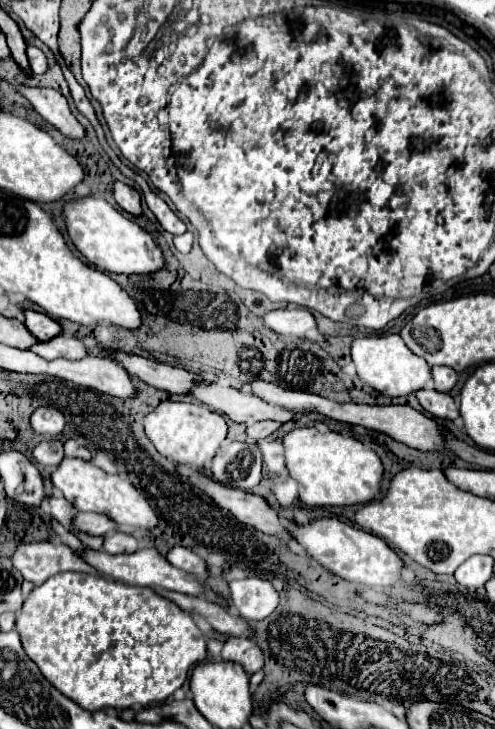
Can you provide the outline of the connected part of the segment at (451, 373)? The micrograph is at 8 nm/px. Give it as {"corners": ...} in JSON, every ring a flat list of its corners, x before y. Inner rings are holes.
{"corners":[[432,367,432,381,434,381,434,389,442,391,442,393,450,393,450,389,456,385,456,371,450,367]]}

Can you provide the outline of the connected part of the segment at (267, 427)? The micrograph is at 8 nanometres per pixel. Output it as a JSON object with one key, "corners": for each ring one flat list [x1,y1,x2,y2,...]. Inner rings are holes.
{"corners":[[260,421,260,423,252,423,248,425,248,439,250,441,260,441,260,439,266,439,268,435,272,435,276,429,280,429,282,423,276,423,276,421]]}

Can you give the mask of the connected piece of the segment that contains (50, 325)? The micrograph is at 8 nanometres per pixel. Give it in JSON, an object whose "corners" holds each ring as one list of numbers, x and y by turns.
{"corners":[[24,311,26,317,26,327,28,331,32,331,32,335,40,341,48,341,54,339,56,335,60,335,62,327,58,321,52,321,52,317,44,315,44,313,36,313,36,311]]}

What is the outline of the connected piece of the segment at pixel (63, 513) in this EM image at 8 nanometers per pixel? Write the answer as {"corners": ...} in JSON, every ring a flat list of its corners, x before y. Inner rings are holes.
{"corners":[[50,497,48,499,48,505,50,505,50,511,52,511,52,515,70,531,70,519,72,519,72,513,68,511,70,509,70,505,68,505,68,501,64,499,64,497]]}

